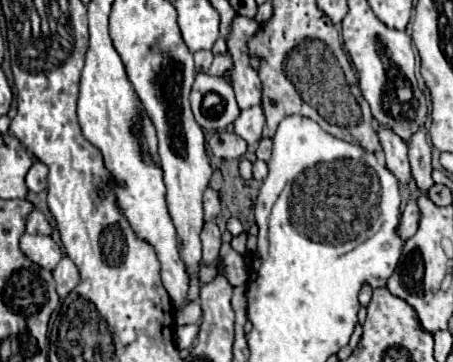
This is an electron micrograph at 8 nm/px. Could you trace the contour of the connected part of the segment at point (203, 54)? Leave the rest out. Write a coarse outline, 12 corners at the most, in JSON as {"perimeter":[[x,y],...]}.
{"perimeter":[[196,51],[196,73],[206,73],[212,63],[212,51]]}

